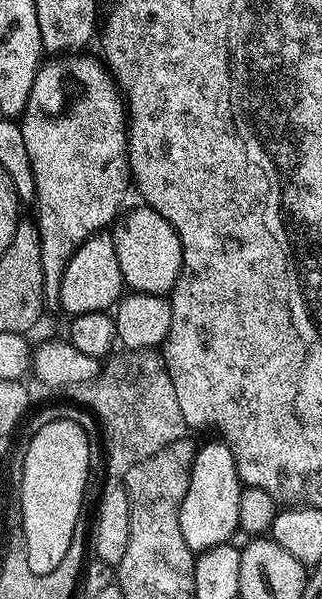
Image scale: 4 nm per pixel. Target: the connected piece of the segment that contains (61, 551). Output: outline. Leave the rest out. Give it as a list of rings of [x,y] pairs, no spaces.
[[[56,419],[42,428],[28,444],[21,487],[21,518],[32,572],[47,574],[68,557],[72,530],[84,508],[84,488],[89,476],[89,436],[80,424]]]

